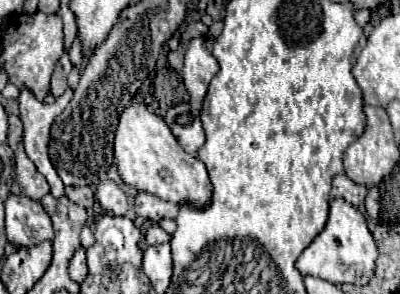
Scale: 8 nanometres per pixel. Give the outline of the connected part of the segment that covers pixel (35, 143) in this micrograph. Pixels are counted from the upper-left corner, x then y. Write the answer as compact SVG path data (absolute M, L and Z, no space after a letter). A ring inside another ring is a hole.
M23 88L17 98L19 108L21 108L21 122L25 126L25 134L23 134L25 152L35 162L37 170L47 178L53 198L61 198L65 192L63 192L63 182L57 176L57 172L49 160L49 154L47 154L49 130L51 130L51 124L57 118L57 114L61 114L65 110L65 106L69 104L71 98L73 98L73 92L67 90L63 96L59 96L55 100L55 104L43 104L27 88Z

